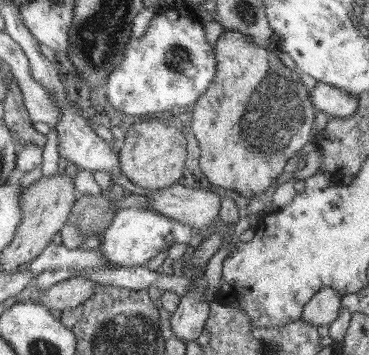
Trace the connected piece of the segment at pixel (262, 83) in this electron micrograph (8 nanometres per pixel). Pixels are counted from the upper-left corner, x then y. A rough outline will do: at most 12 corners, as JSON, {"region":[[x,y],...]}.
{"region":[[225,30],[193,135],[211,184],[258,197],[313,140],[296,70]]}

